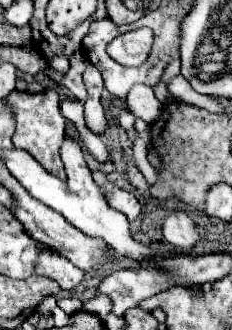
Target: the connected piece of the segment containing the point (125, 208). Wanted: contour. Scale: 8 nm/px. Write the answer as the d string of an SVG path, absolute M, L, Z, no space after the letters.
M94 171L94 181L108 191L108 205L114 207L114 209L118 209L118 211L122 211L122 213L126 213L126 215L128 215L128 221L134 221L134 219L140 215L142 205L140 205L140 201L136 199L134 193L122 191L120 187L112 185L112 183L106 179L106 175L100 173L100 171Z

